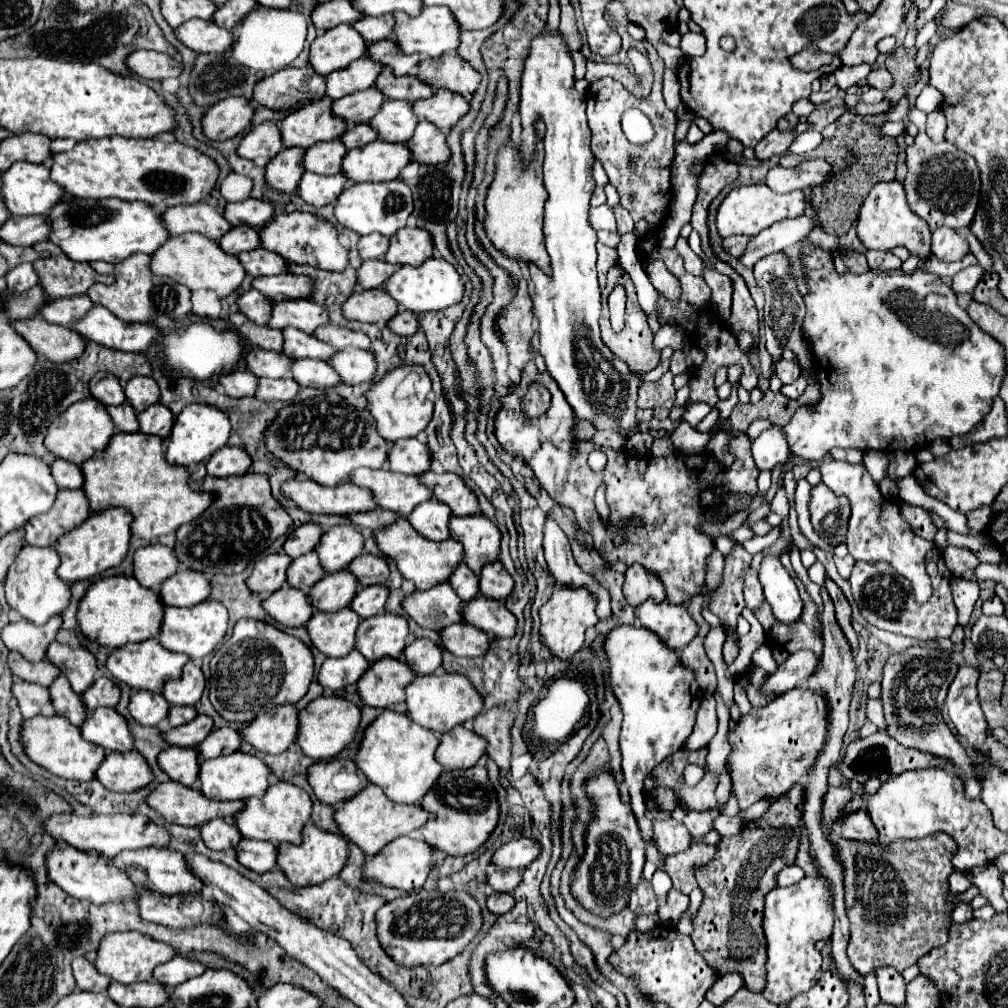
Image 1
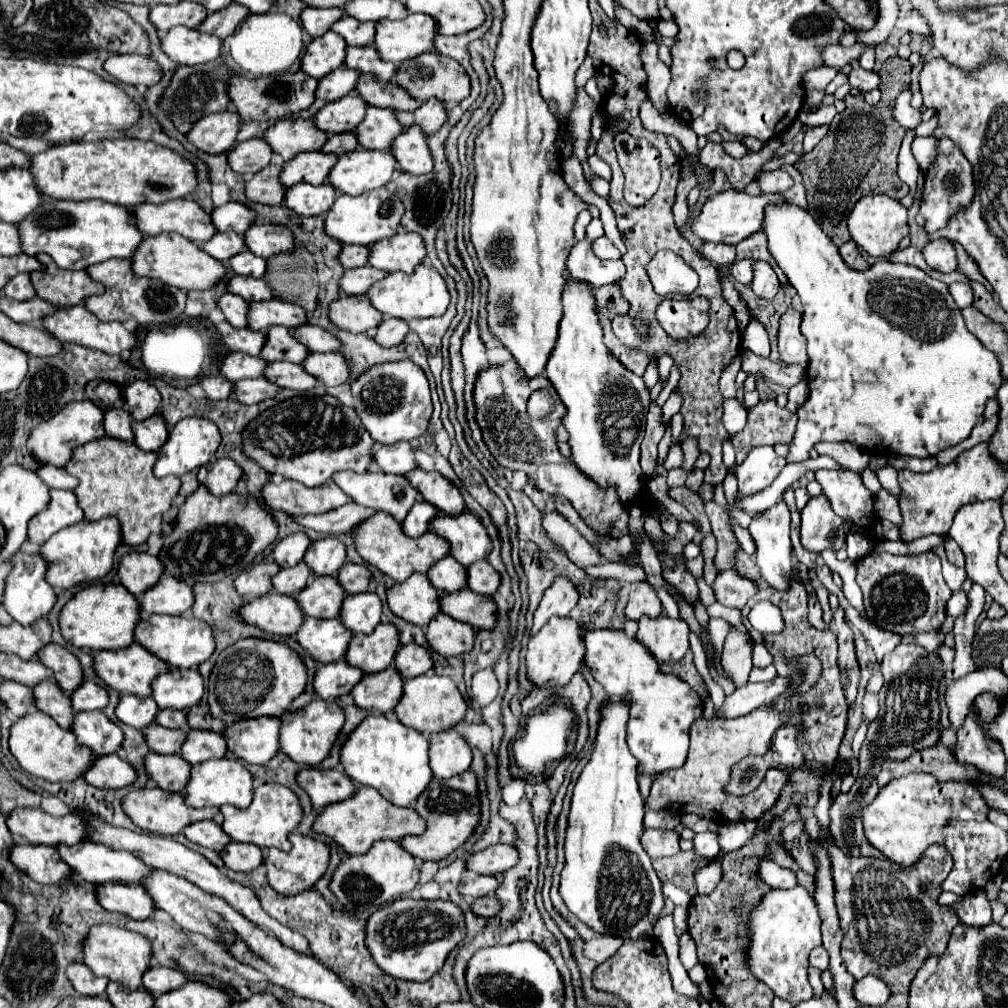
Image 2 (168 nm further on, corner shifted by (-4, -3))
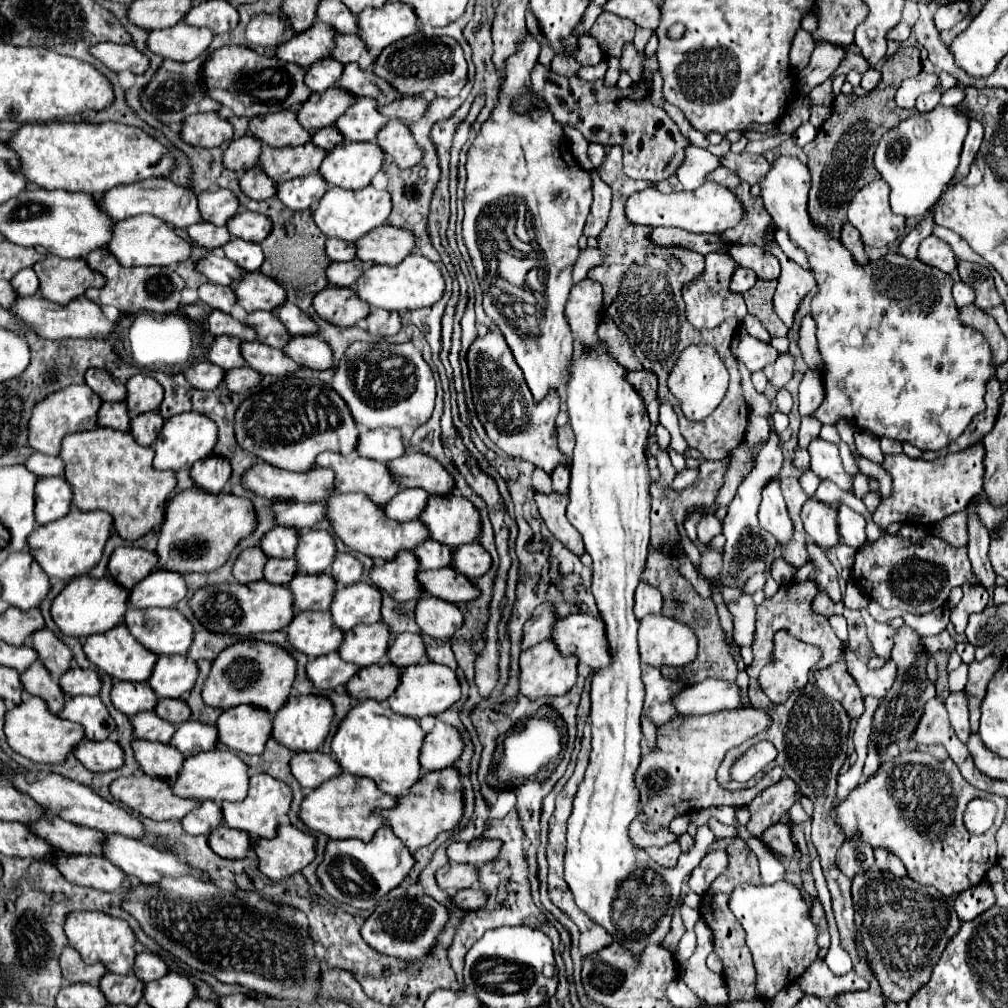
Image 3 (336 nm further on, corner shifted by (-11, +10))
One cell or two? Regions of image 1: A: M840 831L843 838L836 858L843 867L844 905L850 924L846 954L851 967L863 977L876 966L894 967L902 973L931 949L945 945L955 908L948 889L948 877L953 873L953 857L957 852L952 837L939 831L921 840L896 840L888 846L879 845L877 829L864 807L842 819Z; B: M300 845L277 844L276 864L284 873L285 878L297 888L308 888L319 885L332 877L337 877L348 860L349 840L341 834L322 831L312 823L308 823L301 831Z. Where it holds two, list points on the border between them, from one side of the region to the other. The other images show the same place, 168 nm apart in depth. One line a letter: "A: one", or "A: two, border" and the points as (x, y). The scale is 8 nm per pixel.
A: two, border (843, 838), (861, 841), (878, 844)
B: one

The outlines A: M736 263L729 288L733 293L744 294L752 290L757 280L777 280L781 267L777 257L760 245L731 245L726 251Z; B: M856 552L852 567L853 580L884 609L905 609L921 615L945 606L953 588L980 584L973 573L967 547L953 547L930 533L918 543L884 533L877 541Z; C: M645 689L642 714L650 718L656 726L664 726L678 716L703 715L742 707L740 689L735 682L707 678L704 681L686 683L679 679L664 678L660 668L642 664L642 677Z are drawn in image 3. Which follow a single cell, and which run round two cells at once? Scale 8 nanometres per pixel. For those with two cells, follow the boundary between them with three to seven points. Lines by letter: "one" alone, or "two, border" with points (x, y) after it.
A: two, border (736, 266), (750, 269), (758, 279)
B: one
C: two, border (687, 683), (670, 700), (678, 715)

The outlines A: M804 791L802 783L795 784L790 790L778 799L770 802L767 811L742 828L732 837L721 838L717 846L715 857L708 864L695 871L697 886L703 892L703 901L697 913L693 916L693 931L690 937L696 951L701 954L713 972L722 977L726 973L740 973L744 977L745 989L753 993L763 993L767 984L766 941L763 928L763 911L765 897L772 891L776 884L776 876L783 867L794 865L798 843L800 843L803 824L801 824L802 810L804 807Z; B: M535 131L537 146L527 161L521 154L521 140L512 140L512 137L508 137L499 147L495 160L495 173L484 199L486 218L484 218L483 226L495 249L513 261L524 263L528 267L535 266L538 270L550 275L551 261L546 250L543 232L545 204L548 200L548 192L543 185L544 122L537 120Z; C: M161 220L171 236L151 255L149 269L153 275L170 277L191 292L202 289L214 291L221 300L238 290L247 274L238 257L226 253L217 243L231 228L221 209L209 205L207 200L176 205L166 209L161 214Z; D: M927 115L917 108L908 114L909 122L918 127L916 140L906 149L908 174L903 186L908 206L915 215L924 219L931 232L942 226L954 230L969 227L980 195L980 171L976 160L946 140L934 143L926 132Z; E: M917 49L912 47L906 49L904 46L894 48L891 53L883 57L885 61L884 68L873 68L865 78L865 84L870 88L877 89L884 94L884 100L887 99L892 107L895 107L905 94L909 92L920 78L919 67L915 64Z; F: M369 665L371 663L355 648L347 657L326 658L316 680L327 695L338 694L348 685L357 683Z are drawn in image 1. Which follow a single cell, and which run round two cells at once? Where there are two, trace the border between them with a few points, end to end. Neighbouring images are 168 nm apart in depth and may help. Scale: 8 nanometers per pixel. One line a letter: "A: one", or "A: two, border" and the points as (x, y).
A: one
B: one
C: two, border (171, 236), (193, 231), (217, 241)
D: one
E: two, border (884, 68), (891, 74), (892, 84), (883, 92)
F: one

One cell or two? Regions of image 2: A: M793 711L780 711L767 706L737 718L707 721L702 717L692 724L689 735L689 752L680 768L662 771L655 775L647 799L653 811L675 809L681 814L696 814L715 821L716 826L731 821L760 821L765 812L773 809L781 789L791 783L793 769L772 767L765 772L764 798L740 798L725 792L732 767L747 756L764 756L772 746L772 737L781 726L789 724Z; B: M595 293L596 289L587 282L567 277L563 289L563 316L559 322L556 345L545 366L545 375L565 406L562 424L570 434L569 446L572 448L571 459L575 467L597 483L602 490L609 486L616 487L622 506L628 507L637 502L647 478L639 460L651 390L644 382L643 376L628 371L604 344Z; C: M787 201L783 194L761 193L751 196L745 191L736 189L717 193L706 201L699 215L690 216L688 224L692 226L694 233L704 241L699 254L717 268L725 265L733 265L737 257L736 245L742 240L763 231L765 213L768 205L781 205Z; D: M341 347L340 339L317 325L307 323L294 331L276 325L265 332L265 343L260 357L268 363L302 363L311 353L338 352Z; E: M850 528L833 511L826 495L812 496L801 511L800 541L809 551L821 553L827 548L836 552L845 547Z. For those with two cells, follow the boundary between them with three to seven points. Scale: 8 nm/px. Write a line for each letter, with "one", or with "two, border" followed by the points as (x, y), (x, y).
A: one
B: one
C: two, border (704, 241), (728, 243), (735, 246)
D: two, border (292, 331), (291, 333), (311, 352)
E: one

